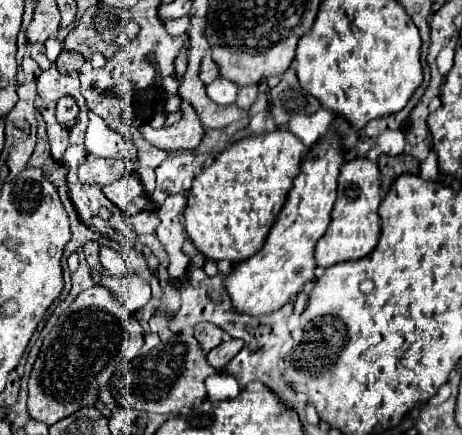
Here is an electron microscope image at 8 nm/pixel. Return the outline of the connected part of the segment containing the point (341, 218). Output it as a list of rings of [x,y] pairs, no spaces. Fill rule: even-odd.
[[[358,157],[344,163],[338,177],[338,197],[332,209],[332,221],[324,237],[316,243],[316,263],[318,267],[330,267],[340,261],[352,261],[366,257],[378,243],[380,237],[380,171],[378,165],[366,157]]]

